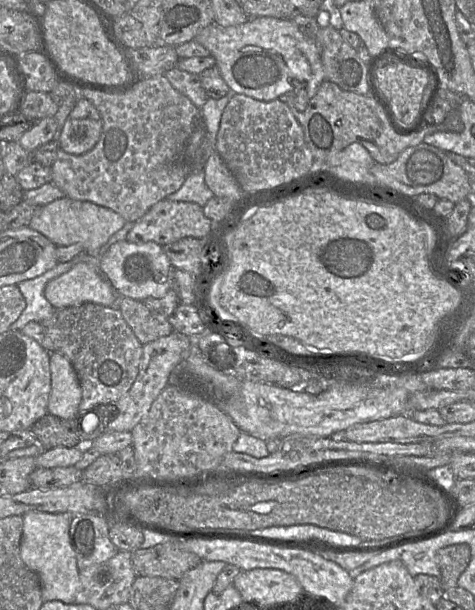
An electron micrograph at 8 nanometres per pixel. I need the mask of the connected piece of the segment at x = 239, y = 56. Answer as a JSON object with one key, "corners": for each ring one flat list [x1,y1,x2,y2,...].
{"corners":[[250,18,243,24,229,27,212,23,203,28,193,40,205,47,215,58,222,78,232,91,256,100,270,102,285,93,292,92,295,107,299,111,304,111,309,100,315,96,325,80,321,54,315,40,304,35,292,19]]}

